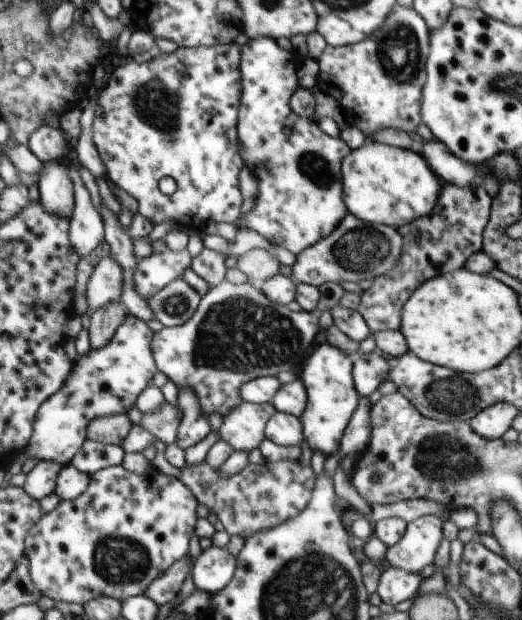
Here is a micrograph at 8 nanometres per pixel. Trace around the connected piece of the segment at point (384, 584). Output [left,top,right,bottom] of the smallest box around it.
[377,567,423,604]

